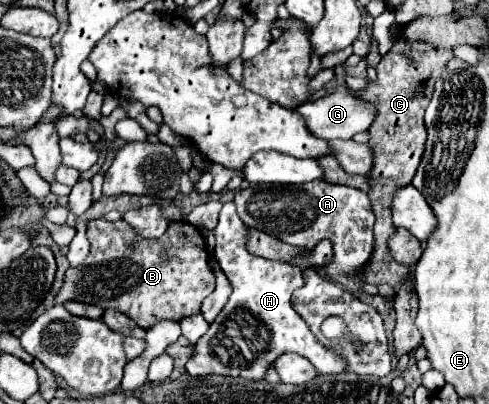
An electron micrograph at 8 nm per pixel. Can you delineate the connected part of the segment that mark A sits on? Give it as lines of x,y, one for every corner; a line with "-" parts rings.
307,182
301,186
287,186
287,184
265,184
265,186
247,186
243,190
237,190
233,198
237,206
237,214
243,220
245,226
263,230
291,246
299,248
309,248
313,250
317,242
329,240
333,244
333,258
329,266
325,266
325,276
343,284
347,292
351,294
363,294
363,278
359,276
363,272
363,266
369,262
373,248
375,248
375,236
373,236
373,224
375,224
375,214
373,208
369,206
369,198
363,190
349,188
349,186
339,186
339,184
329,184
329,182

